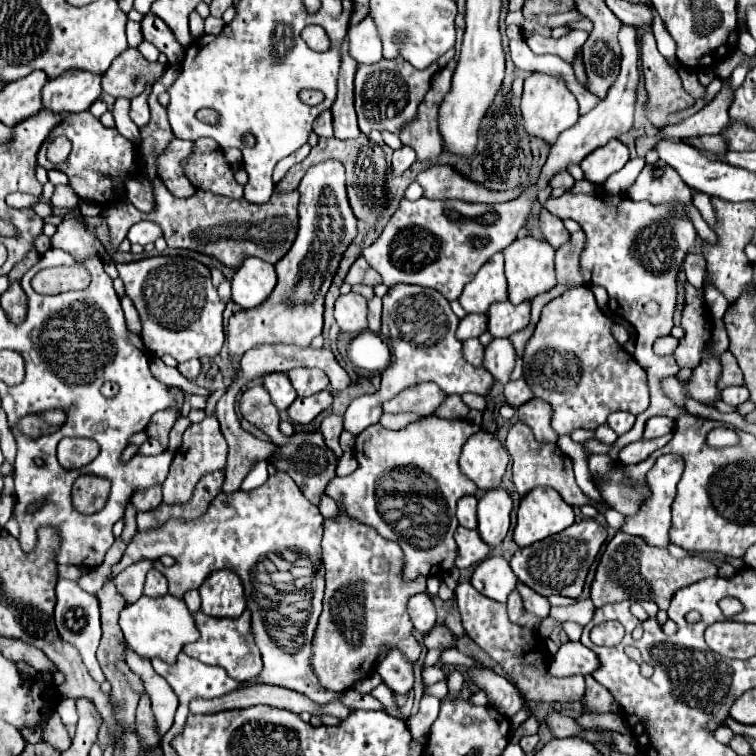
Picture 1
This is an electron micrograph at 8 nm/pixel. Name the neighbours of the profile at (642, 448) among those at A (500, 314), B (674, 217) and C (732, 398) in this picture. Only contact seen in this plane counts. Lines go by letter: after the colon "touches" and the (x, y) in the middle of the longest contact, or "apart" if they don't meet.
A: apart
B: touches (626, 445)
C: apart

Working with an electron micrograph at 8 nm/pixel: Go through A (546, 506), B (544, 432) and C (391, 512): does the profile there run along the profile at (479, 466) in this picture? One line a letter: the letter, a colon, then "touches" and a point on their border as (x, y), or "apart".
A: apart
B: apart
C: touches (460, 467)

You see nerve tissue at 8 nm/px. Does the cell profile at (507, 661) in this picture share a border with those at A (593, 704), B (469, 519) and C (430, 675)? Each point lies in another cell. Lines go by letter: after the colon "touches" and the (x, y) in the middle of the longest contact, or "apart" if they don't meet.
A: touches (584, 689)
B: apart
C: apart

